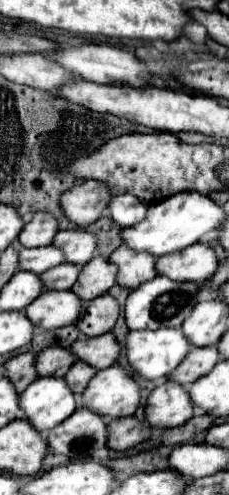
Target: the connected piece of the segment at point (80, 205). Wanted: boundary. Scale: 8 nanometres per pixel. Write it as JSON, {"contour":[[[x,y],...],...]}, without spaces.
{"contour":[[[81,181],[73,189],[61,195],[61,209],[65,217],[79,225],[87,227],[95,223],[105,213],[105,203],[109,203],[109,191],[101,181]]]}

